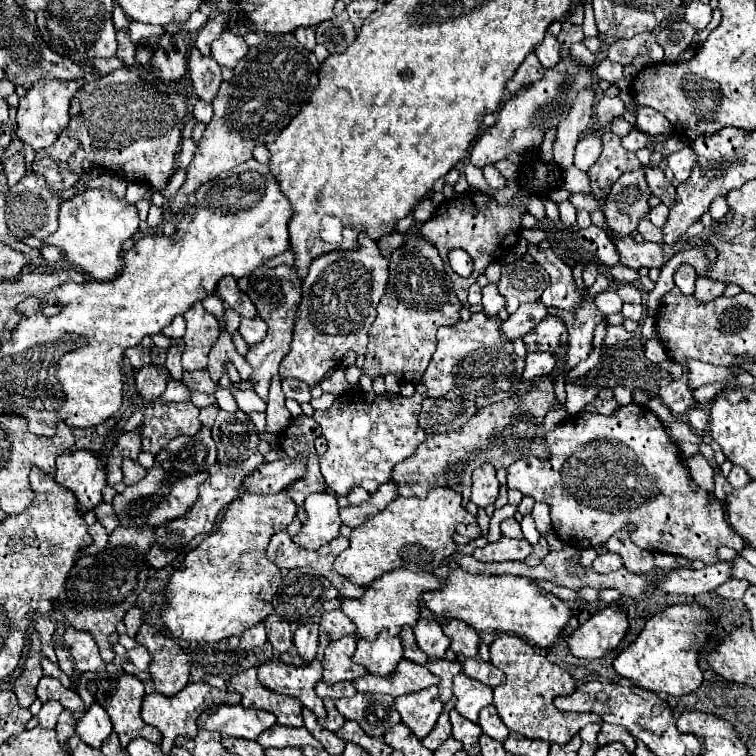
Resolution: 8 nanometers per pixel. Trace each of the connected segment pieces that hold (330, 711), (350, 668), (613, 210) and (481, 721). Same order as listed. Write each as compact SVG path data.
M326 698L324 700L324 708L326 708L326 718L324 718L324 728L328 728L330 732L336 732L342 728L342 724L346 722L344 716L340 716L340 712L336 712L336 706L334 706L334 700Z
M344 636L344 640L336 640L332 642L332 646L328 646L324 650L324 658L322 658L322 666L324 666L324 682L326 684L338 684L338 682L352 682L356 678L366 676L368 672L364 672L364 668L360 668L354 660L352 660L352 652L356 650L356 636Z
M644 170L628 172L612 184L612 192L604 202L606 230L612 238L624 238L636 230L640 216L650 210L648 196Z
M486 706L482 712L480 712L480 718L478 718L478 726L482 728L482 732L498 742L504 742L510 734L510 730L504 726L504 722L500 720L498 712L494 706Z

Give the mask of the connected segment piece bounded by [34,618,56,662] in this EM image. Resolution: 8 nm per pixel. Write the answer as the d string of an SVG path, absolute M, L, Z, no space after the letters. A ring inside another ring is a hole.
M38 618L36 624L34 624L34 628L36 628L36 632L40 634L42 656L46 656L50 662L56 662L56 654L54 654L54 648L52 648L52 634L54 634L54 630L56 630L56 622Z

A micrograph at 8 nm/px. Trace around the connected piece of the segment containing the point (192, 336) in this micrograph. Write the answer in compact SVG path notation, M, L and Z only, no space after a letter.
M198 302L192 304L192 308L188 308L188 312L184 312L184 318L188 322L188 328L184 334L182 366L186 372L206 370L208 352L219 337L219 323Z

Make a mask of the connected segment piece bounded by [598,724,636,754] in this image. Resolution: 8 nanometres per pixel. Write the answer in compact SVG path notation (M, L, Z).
M602 724L602 730L598 734L598 744L604 746L604 744L612 744L612 742L624 744L628 748L628 752L634 754L636 742L634 742L632 736L628 736L626 728L620 728L620 726L614 726L614 724Z

